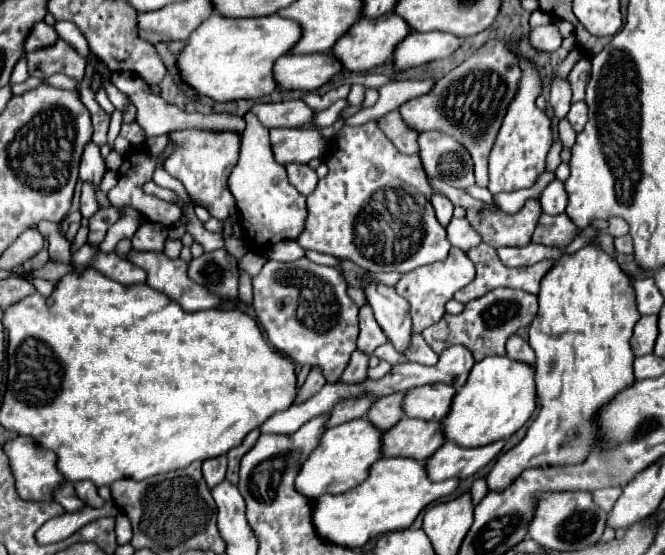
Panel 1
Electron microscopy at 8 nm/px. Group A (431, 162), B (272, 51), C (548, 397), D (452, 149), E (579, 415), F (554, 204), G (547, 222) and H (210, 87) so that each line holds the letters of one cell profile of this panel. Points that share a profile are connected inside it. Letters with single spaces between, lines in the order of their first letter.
A D
B H
C E
F
G

